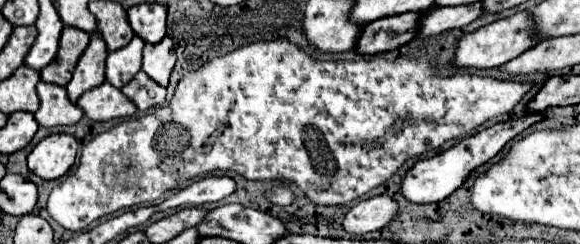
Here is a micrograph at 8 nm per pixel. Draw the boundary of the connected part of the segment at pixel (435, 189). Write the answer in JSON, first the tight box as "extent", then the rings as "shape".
{"extent":[401,113,541,205],"shape":[[[535,113],[535,115],[527,115],[527,117],[521,117],[521,119],[511,119],[511,121],[505,121],[505,123],[497,123],[493,127],[487,127],[487,129],[481,129],[477,131],[475,135],[471,137],[465,137],[463,141],[459,141],[457,145],[453,145],[451,149],[435,155],[435,157],[429,157],[429,159],[421,159],[417,161],[403,177],[403,183],[401,183],[401,195],[411,201],[411,203],[417,203],[417,205],[425,205],[425,203],[437,203],[437,201],[443,201],[445,197],[449,197],[457,187],[461,187],[461,183],[467,179],[467,175],[477,169],[479,165],[487,163],[489,159],[493,159],[503,147],[505,143],[509,143],[509,139],[513,139],[515,135],[519,135],[521,131],[525,131],[529,125],[541,121],[541,113]]]}

